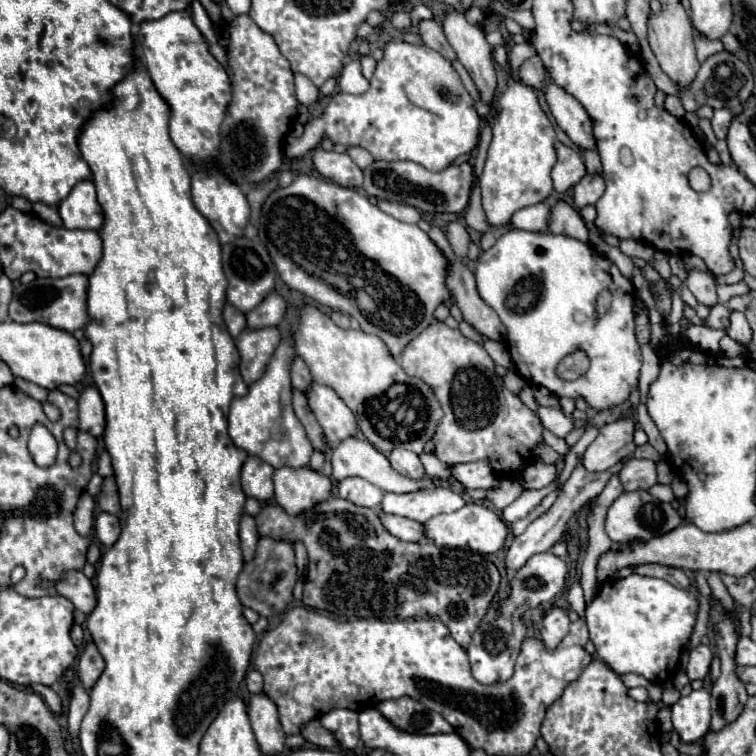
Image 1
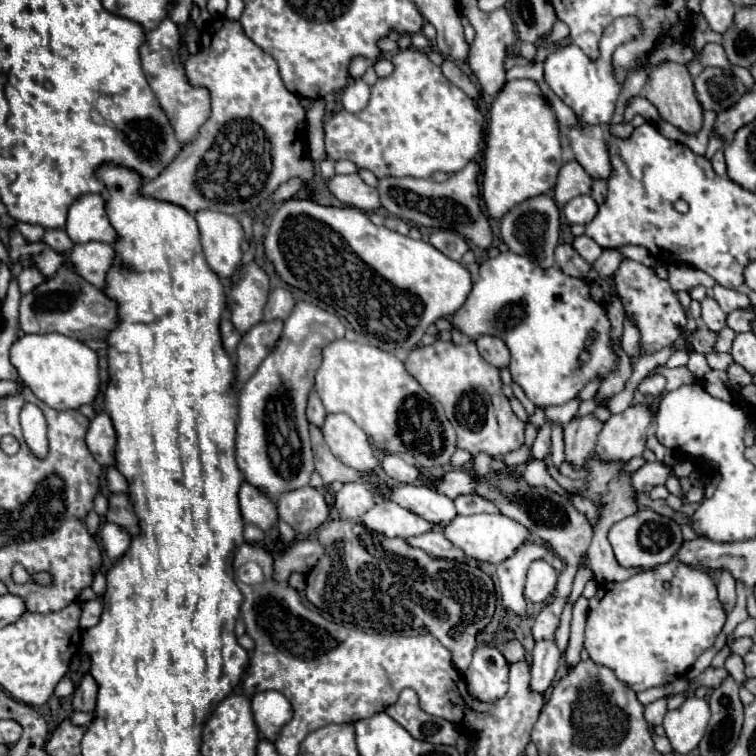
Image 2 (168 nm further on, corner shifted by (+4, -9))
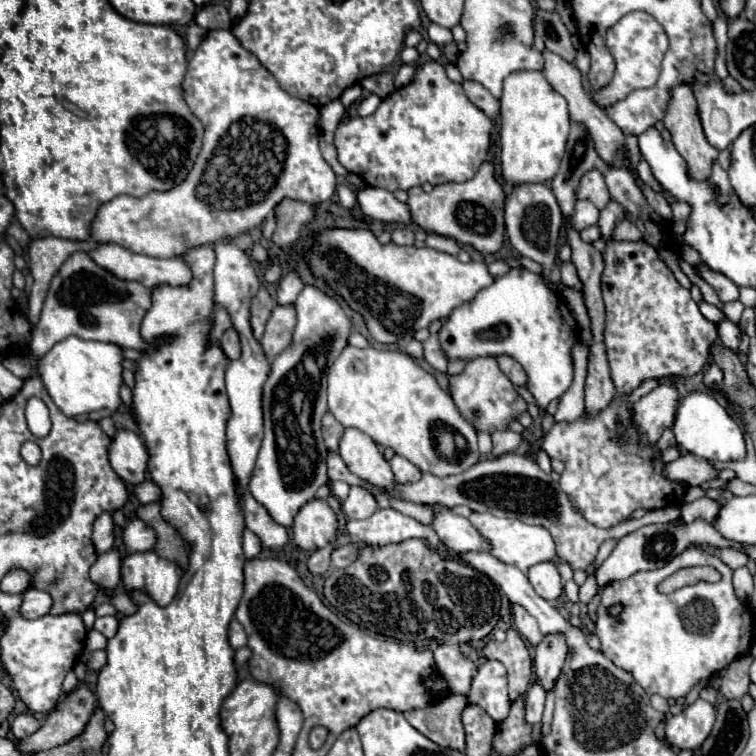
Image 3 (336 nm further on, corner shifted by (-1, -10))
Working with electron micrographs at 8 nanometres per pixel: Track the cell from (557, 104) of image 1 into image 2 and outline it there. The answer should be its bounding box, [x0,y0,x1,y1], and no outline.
[570,125,612,179]

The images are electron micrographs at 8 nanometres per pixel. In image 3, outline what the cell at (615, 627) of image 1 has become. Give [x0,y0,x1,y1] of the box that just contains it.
[595,546,755,698]

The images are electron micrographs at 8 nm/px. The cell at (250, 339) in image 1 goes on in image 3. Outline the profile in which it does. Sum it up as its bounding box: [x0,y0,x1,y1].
[261,306,295,360]

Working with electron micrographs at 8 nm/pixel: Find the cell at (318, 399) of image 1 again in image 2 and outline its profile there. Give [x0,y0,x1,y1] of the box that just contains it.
[322,413,378,471]

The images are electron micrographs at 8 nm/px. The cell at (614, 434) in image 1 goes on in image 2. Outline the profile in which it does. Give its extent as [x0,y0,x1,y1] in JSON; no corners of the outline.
[594,403,654,461]

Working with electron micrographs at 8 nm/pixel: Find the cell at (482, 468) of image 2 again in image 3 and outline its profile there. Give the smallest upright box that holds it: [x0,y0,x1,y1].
[491,430,521,456]

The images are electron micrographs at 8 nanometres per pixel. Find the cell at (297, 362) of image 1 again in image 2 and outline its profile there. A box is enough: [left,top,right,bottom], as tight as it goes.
[306,391,326,427]

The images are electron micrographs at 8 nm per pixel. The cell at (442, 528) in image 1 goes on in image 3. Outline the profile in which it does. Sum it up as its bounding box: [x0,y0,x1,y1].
[469,512,555,572]

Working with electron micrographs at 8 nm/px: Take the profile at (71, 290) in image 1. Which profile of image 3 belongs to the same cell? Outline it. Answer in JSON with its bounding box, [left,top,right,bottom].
[31,252,151,370]

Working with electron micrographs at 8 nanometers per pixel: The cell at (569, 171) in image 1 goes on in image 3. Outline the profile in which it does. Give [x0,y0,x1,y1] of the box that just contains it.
[575,170,609,208]

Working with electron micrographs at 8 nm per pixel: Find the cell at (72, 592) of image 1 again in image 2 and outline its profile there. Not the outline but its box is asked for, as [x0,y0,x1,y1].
[80,601,102,629]

